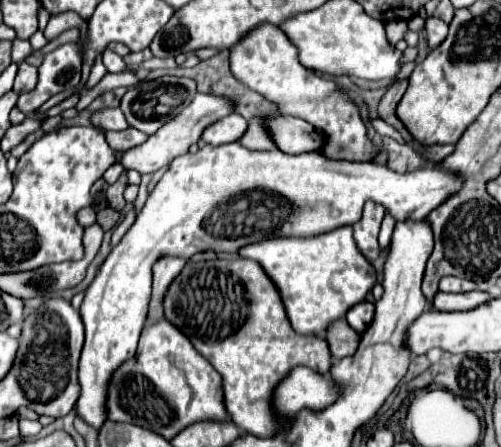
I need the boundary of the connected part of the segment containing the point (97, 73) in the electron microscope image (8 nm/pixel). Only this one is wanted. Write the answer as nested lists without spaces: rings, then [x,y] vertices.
[[[100,53],[98,58],[96,58],[94,66],[92,67],[89,79],[87,81],[87,88],[93,88],[106,73],[106,68],[104,64],[102,64],[102,53]]]

